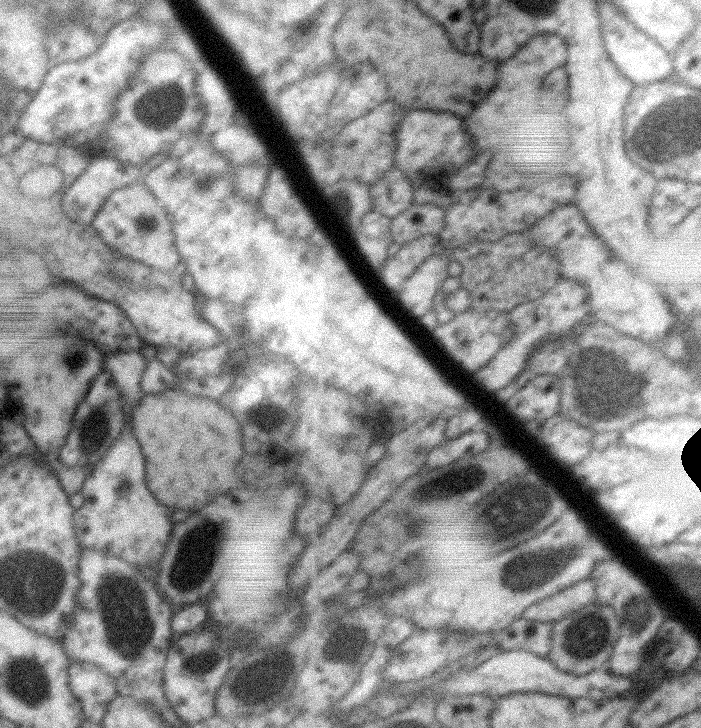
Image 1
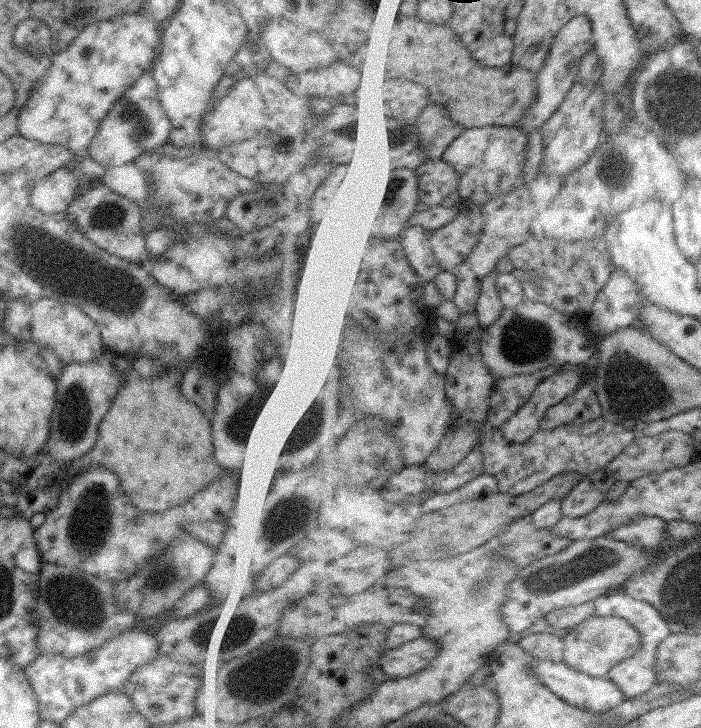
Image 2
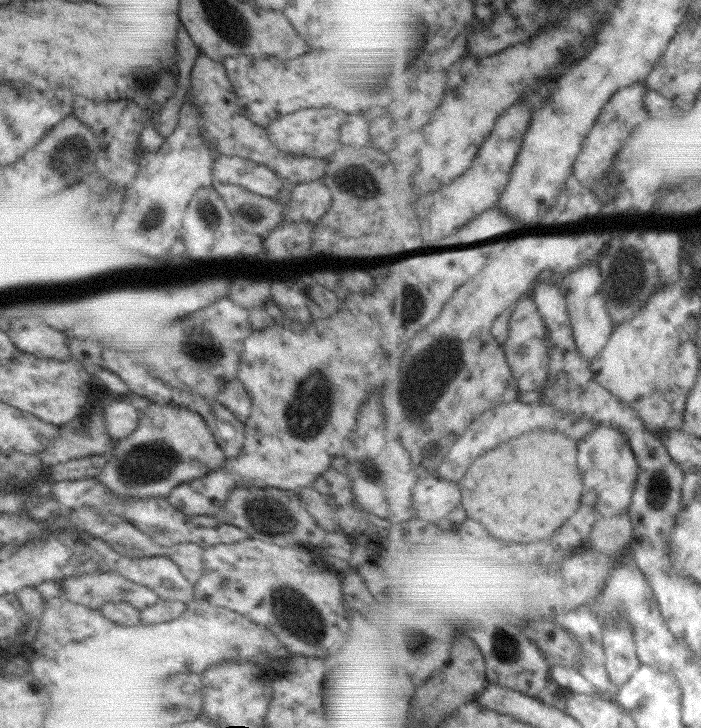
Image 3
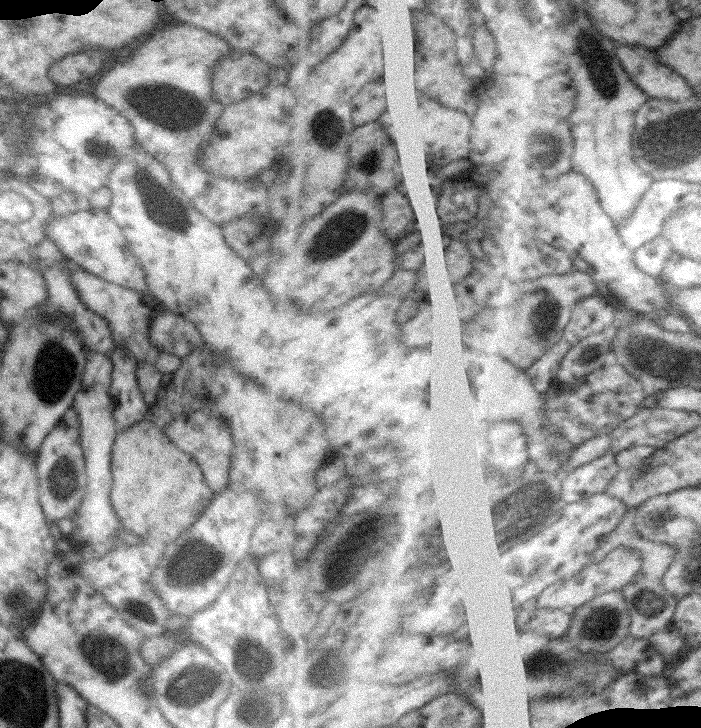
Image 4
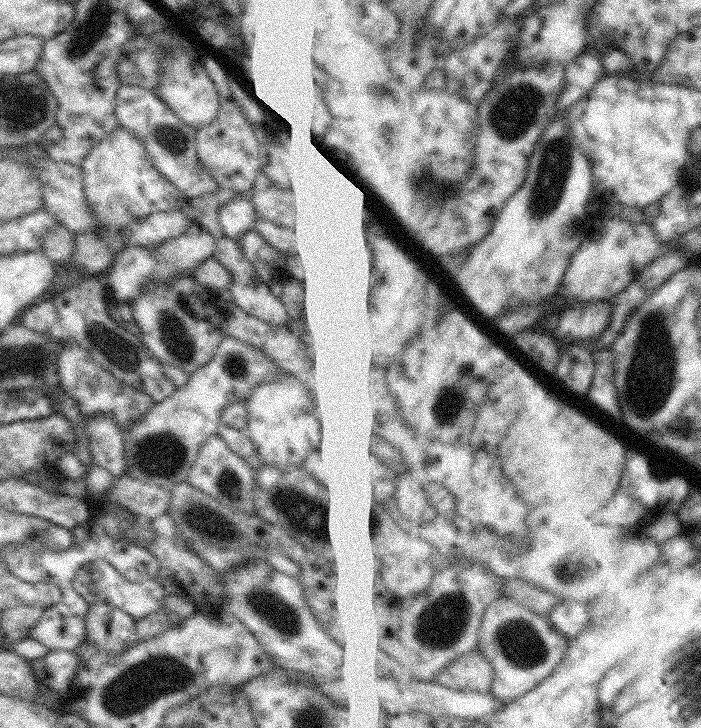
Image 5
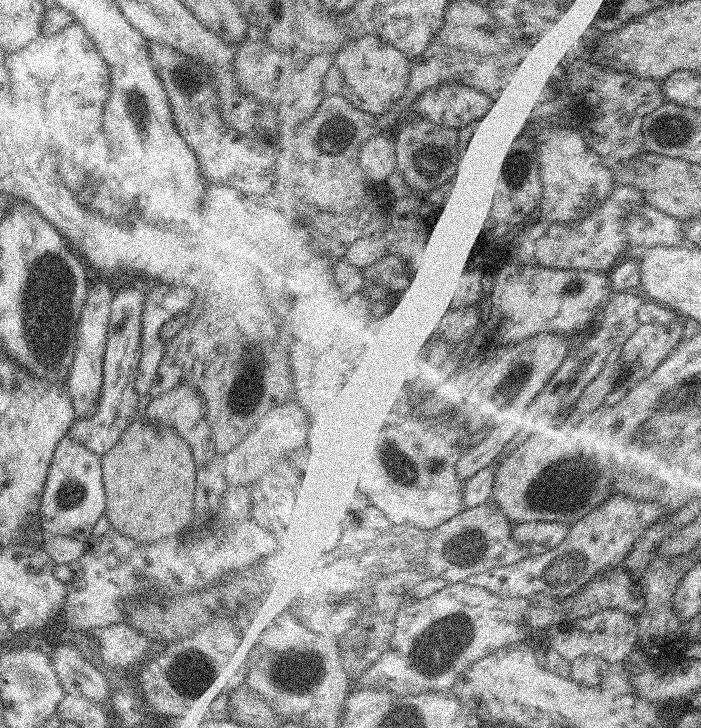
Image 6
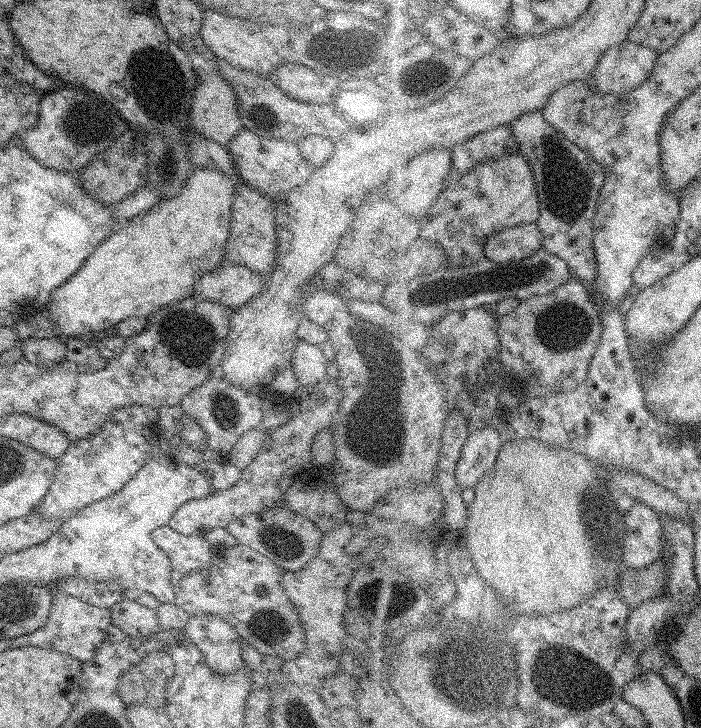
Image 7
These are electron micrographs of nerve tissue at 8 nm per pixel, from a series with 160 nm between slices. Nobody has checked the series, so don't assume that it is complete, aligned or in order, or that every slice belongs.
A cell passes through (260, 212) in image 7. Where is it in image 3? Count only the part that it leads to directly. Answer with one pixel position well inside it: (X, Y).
(208, 237)

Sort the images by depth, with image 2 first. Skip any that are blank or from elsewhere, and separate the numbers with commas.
2, 1, 4, 5, 6, 3, 7

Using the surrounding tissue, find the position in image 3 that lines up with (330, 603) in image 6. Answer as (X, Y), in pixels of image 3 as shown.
(389, 573)

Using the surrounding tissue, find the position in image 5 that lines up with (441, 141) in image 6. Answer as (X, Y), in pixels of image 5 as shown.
(212, 139)

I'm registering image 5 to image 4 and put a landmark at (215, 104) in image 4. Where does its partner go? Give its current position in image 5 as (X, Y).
(484, 107)

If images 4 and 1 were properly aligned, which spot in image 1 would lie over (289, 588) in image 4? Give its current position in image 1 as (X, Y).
(312, 560)

